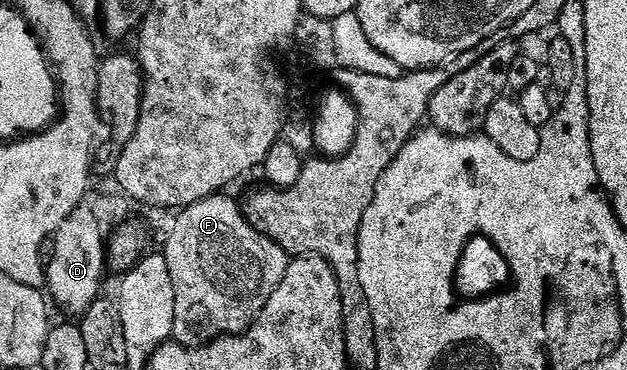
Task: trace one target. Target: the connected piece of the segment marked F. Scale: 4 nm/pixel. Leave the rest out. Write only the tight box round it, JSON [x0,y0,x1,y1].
[165,195,292,349]

